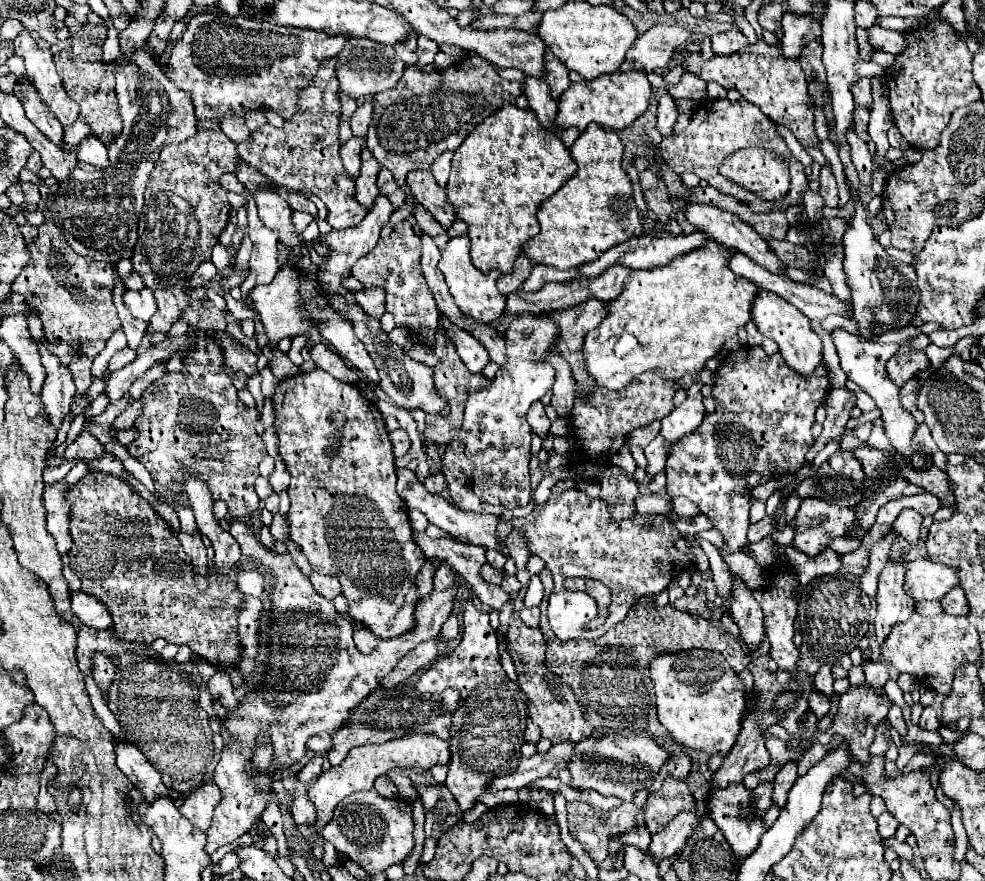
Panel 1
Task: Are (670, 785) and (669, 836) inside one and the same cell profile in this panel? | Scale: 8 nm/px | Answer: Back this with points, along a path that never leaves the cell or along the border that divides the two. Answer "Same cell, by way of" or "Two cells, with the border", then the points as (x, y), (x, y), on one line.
Two cells, with the border (652, 835), (656, 834), (657, 832), (660, 832), (671, 820), (674, 820), (674, 817), (677, 817), (681, 812), (690, 812), (697, 814)

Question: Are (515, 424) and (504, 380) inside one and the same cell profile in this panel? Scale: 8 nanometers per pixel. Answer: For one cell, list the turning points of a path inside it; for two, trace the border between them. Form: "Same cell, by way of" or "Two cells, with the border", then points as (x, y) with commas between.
Same cell, by way of (503, 402)

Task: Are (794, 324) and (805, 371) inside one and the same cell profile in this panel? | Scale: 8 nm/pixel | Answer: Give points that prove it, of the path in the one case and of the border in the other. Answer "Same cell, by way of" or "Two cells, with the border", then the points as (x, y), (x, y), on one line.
Same cell, by way of (804, 344), (810, 360)

